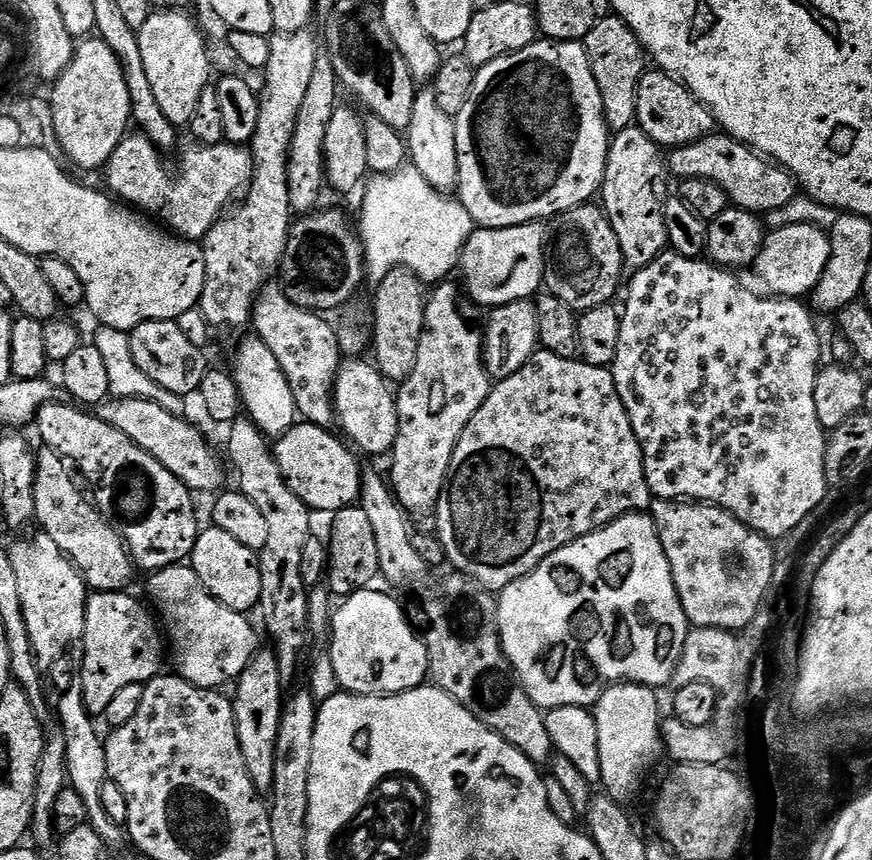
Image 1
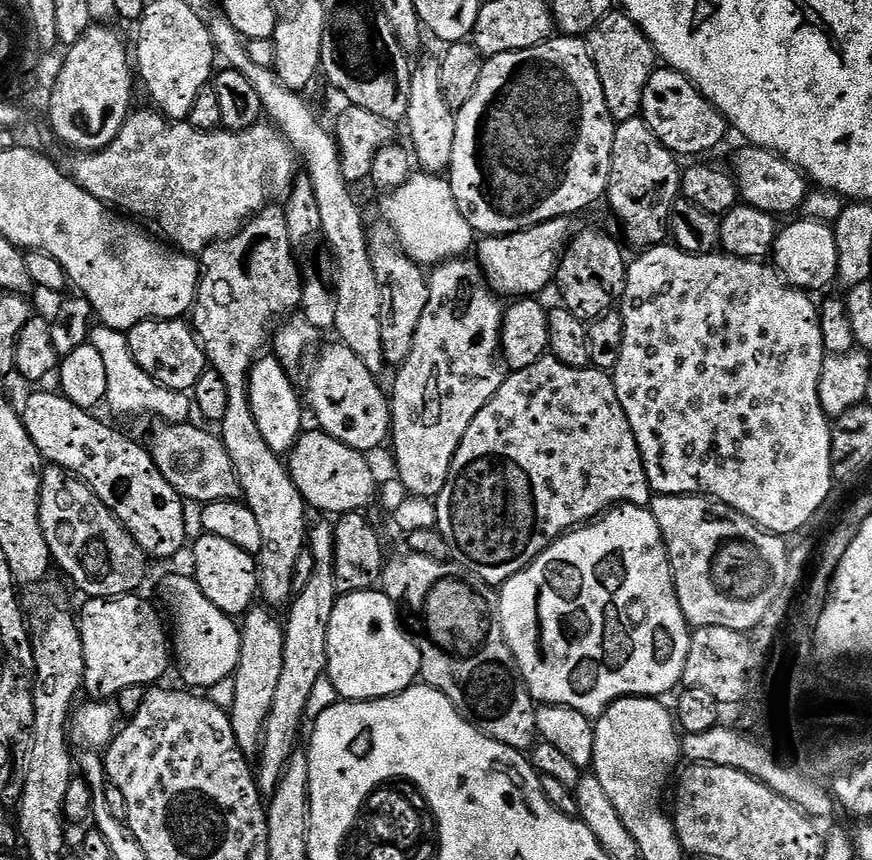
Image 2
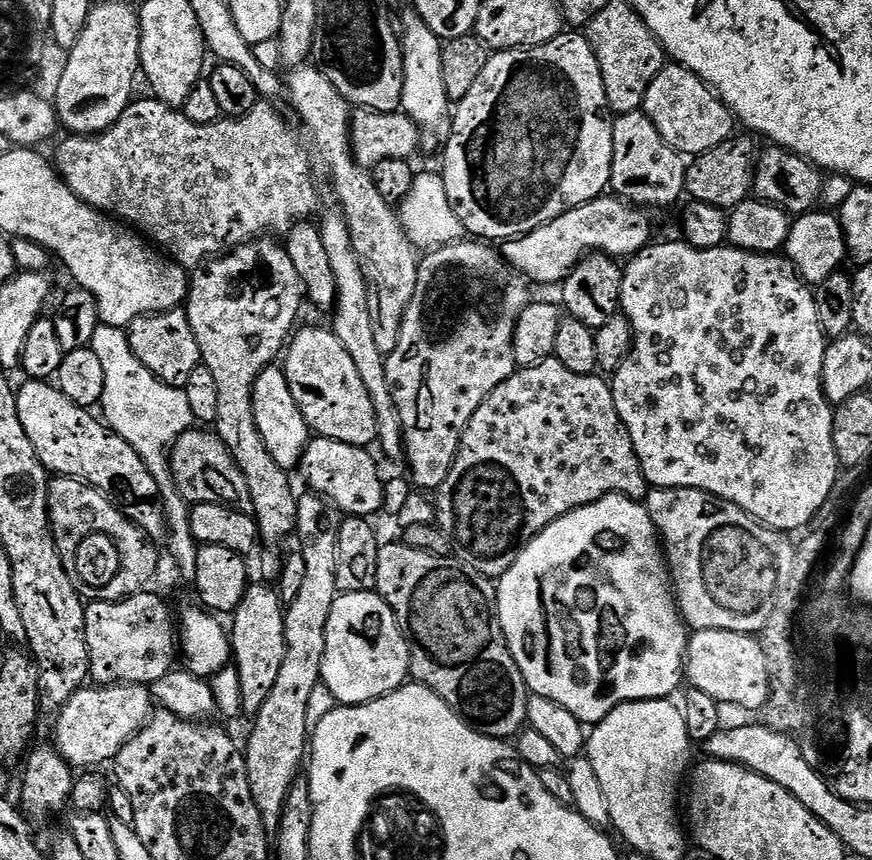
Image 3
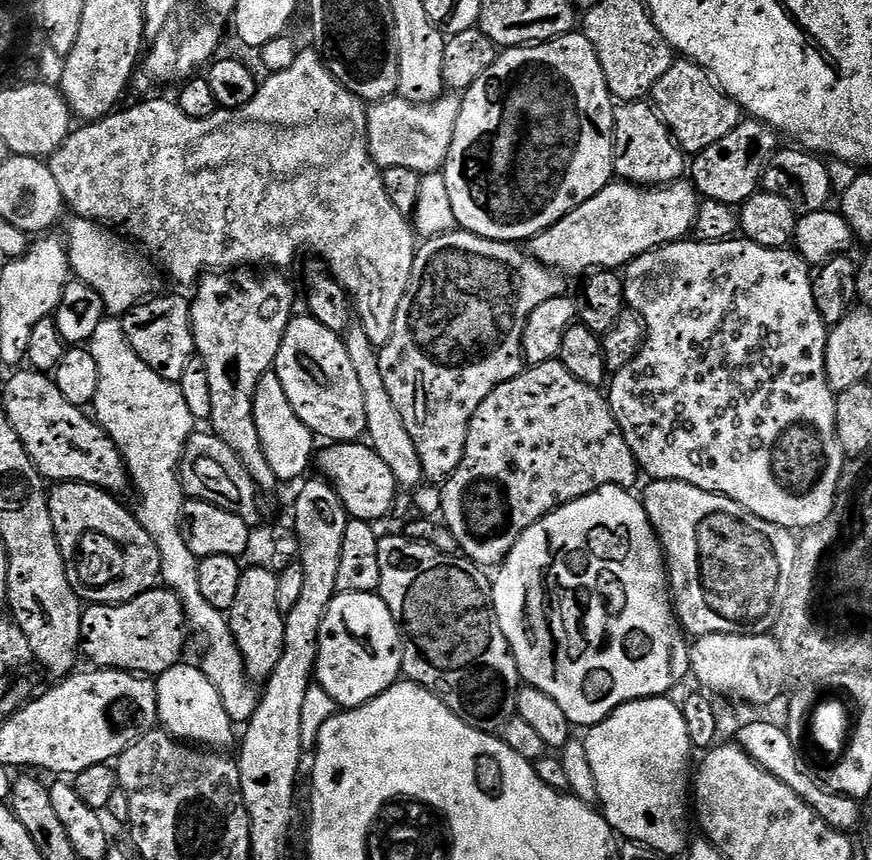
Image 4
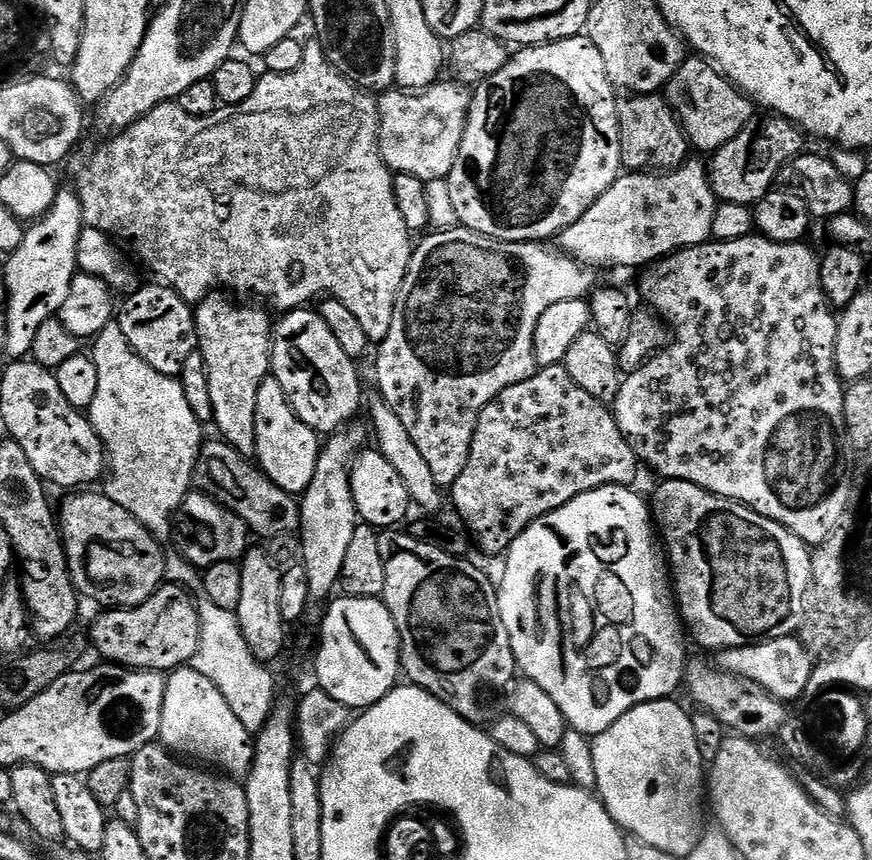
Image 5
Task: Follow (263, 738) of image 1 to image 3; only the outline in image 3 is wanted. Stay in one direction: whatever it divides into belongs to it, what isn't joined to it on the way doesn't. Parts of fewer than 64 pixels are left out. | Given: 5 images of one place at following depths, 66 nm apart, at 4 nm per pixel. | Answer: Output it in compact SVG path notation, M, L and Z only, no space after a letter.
M249 583L242 602L238 602L236 611L230 616L232 660L242 686L242 713L248 718L255 718L258 710L262 710L286 658L285 601L280 599L279 591L271 583L259 583Z

